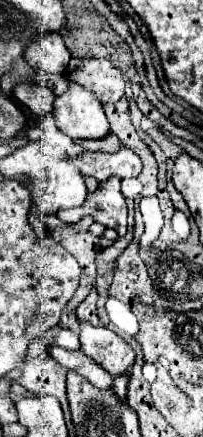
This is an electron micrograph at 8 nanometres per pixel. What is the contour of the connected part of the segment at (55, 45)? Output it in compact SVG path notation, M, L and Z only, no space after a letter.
M46 32L24 46L24 58L40 74L64 74L70 52L66 50L60 34Z

